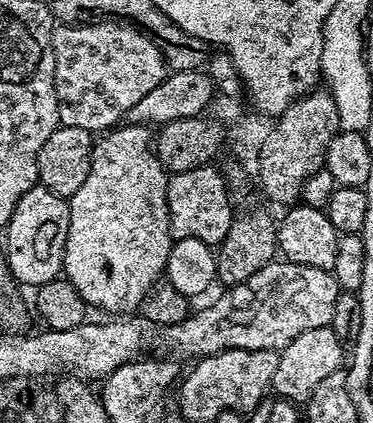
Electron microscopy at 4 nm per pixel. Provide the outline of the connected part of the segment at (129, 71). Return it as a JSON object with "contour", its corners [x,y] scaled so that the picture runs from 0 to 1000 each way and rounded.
{"contour":[[[324,50],[147,61],[139,106],[155,286],[172,300],[282,314],[319,298],[343,258],[418,210],[450,175],[424,109],[378,69]]]}

